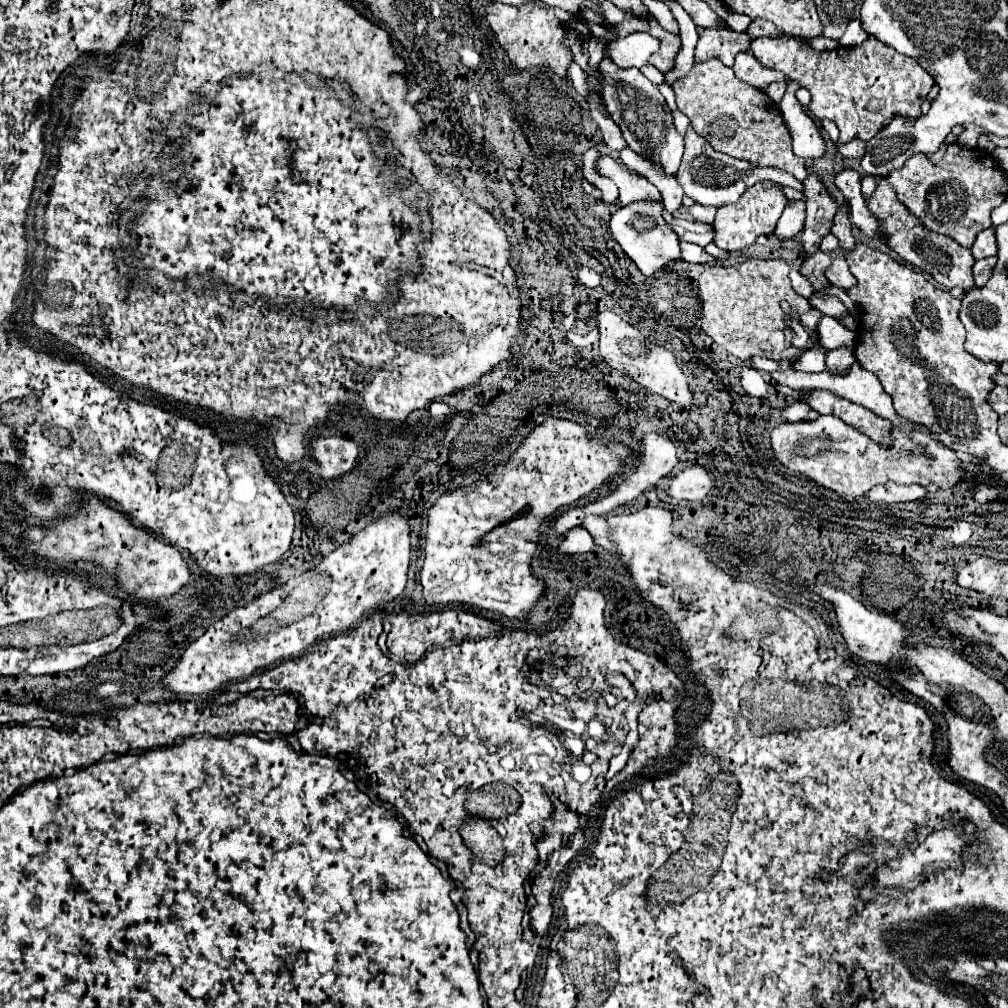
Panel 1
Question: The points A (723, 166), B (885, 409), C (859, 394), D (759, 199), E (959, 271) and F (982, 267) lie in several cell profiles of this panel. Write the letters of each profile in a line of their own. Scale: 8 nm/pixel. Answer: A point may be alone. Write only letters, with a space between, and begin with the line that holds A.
A
B C
D
E
F

